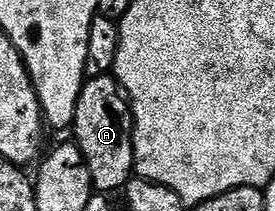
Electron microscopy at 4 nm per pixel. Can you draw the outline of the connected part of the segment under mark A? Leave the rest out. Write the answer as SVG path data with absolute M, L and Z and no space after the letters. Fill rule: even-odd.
M114 75L92 76L84 83L77 98L77 114L73 125L74 143L79 145L89 166L91 187L99 194L112 194L126 189L135 171L135 151L131 132L135 119L131 117L131 102Z

